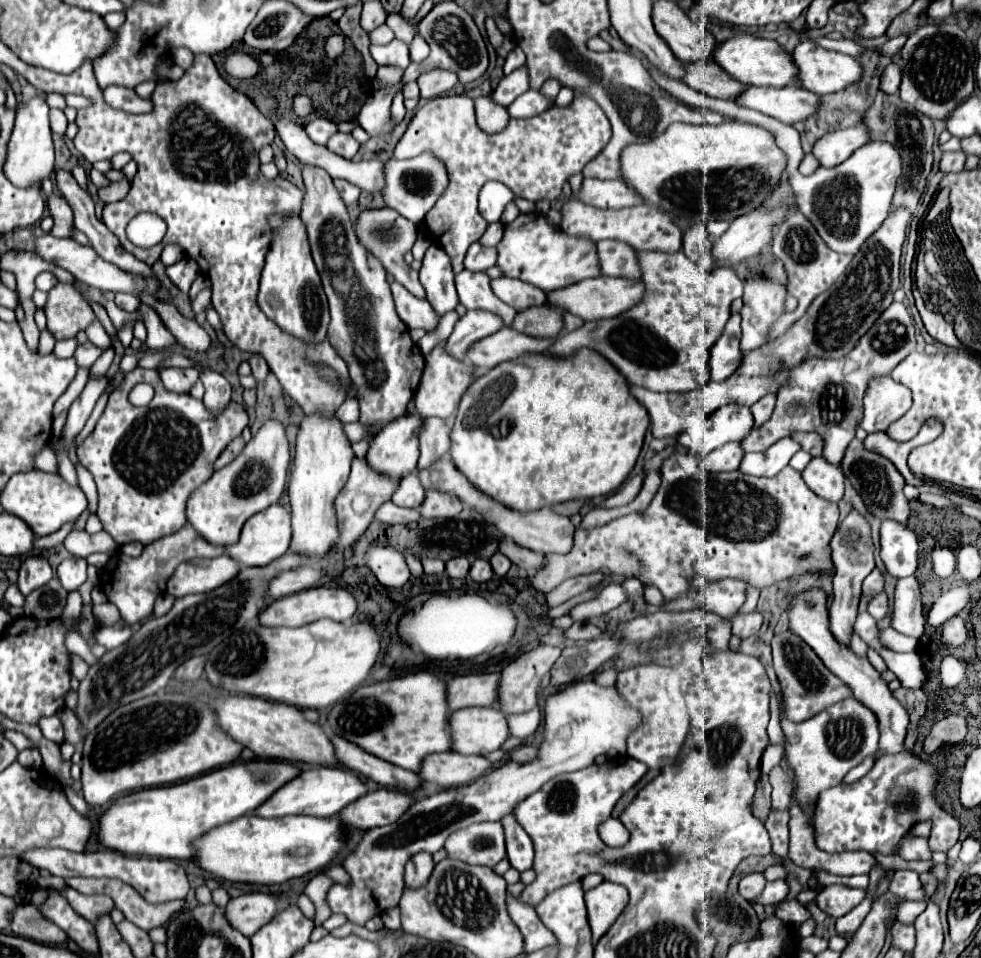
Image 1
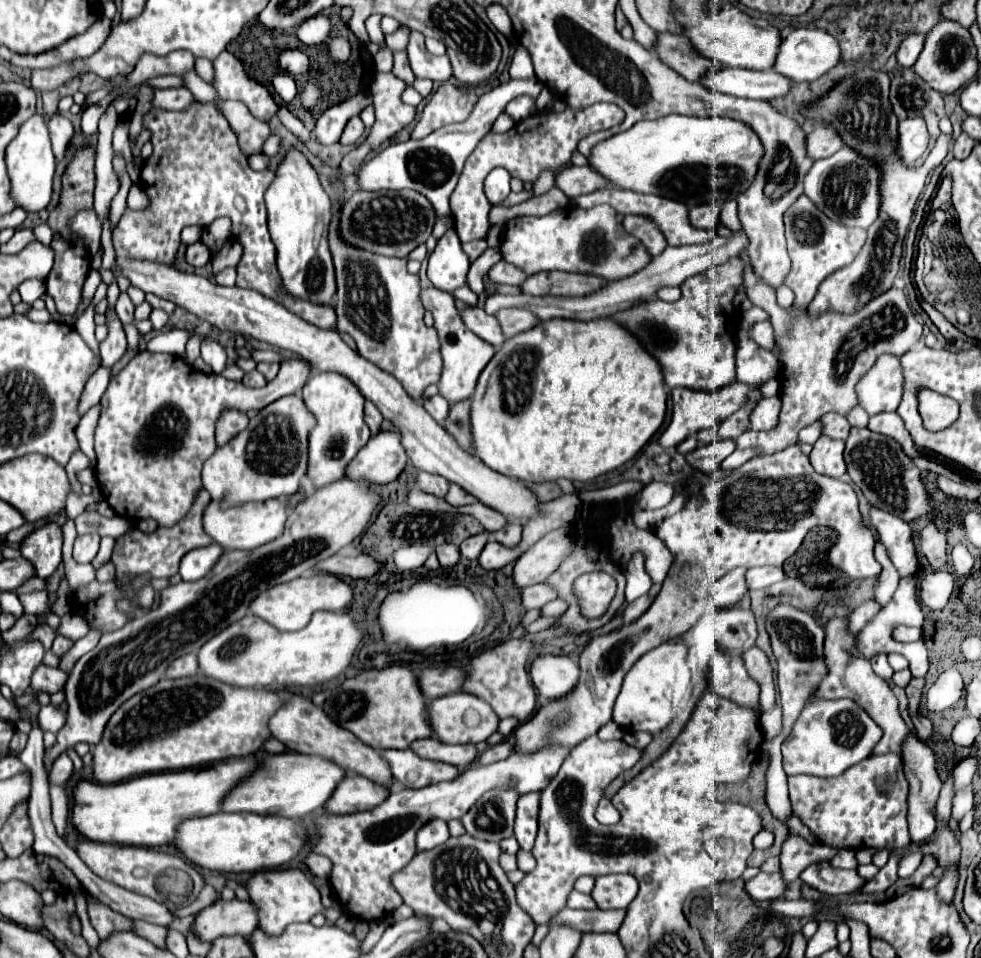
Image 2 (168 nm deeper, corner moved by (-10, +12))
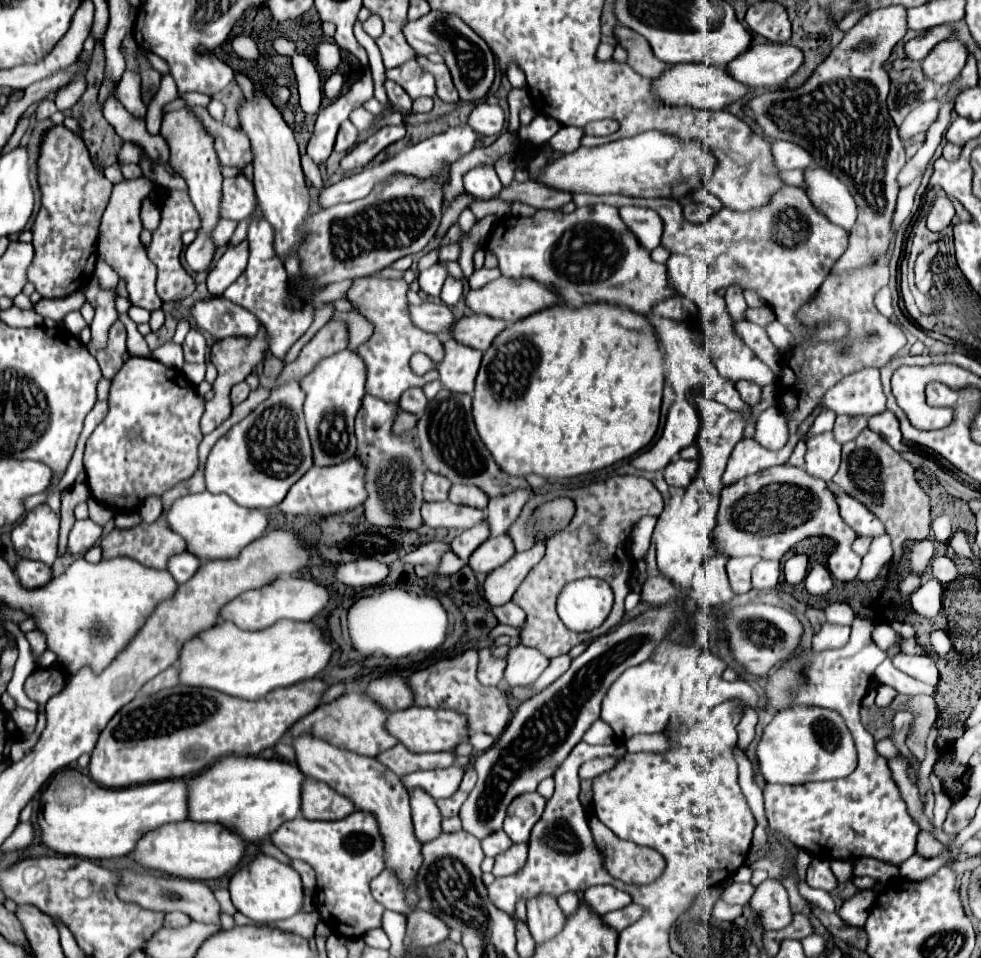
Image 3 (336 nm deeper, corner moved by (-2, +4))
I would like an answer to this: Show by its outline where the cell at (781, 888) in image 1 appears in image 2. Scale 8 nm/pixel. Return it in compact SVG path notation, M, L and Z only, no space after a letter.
M760 872L758 876L754 876L752 880L746 882L746 890L748 894L756 900L756 902L764 902L764 900L776 900L784 894L786 890L786 882L782 880L782 874L766 874Z

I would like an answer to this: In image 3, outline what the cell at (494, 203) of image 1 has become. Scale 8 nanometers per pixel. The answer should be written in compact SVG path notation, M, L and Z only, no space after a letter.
M484 164L468 170L464 176L464 190L478 200L490 200L502 190L502 182L494 170L494 166Z

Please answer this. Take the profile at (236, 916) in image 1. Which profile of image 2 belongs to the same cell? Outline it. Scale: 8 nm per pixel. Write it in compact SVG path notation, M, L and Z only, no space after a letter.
M216 900L212 906L204 908L192 930L206 942L212 942L216 936L250 936L258 928L258 906L248 900Z

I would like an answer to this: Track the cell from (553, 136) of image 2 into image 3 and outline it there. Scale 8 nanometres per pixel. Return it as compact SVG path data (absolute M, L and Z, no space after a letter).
M596 120L584 126L584 132L590 136L608 136L608 134L614 134L616 130L618 130L618 124L614 120Z

